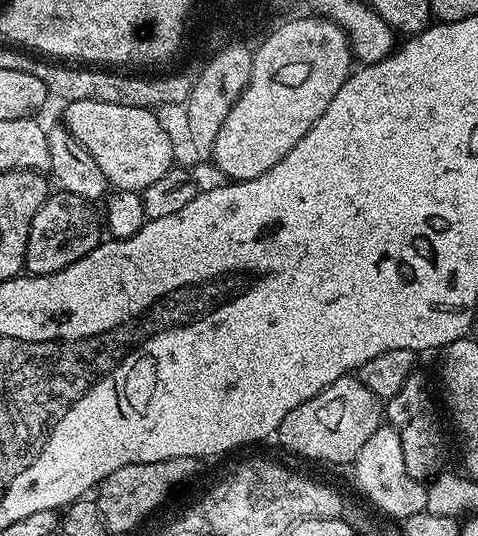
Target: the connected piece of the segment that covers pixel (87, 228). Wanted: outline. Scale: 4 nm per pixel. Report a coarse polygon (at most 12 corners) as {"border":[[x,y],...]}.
{"border":[[60,190],[31,218],[24,271],[67,270],[102,243],[92,203]]}

